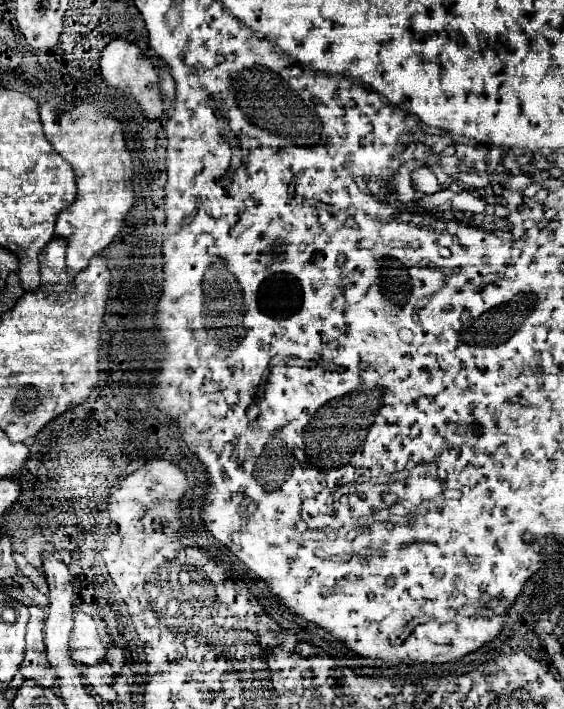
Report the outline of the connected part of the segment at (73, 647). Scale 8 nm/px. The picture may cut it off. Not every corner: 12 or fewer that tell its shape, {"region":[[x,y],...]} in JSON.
{"region":[[75,614],[69,654],[79,664],[105,658],[107,638],[91,616]]}

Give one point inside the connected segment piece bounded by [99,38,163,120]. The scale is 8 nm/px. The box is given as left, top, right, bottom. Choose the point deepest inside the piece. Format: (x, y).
(123, 66)

